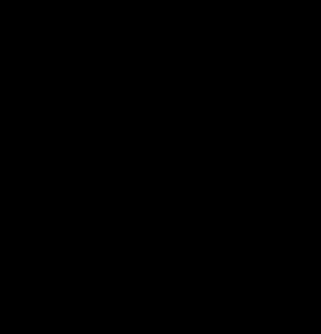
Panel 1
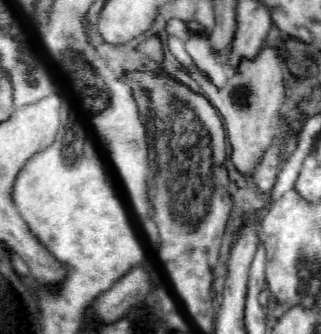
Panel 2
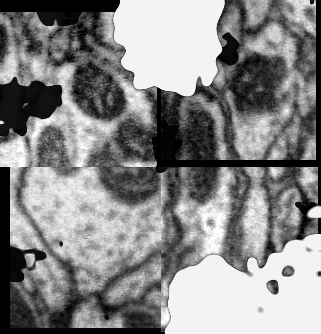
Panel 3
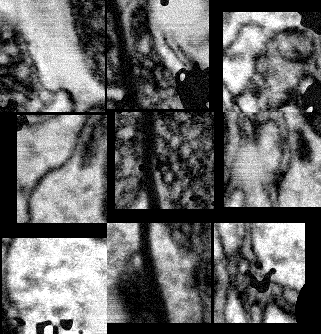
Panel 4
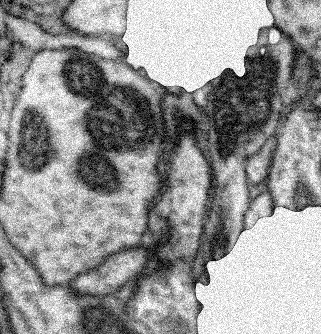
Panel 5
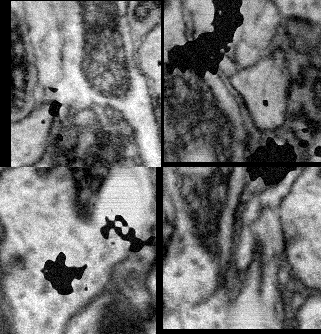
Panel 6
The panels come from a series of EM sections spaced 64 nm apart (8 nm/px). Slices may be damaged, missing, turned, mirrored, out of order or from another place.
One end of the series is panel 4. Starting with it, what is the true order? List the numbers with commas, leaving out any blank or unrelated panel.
4, 6, 2, 3, 5

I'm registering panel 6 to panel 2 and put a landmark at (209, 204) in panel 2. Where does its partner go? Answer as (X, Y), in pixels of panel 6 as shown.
(224, 190)

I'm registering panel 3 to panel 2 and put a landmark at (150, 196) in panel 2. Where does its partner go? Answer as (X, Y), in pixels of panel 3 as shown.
(163, 182)

